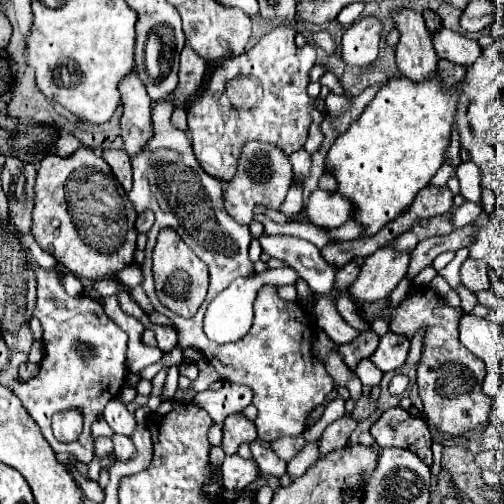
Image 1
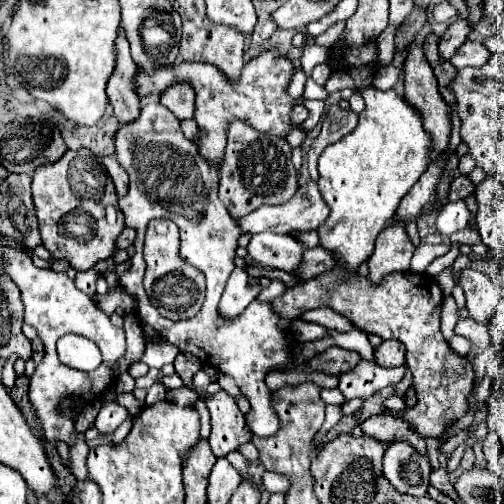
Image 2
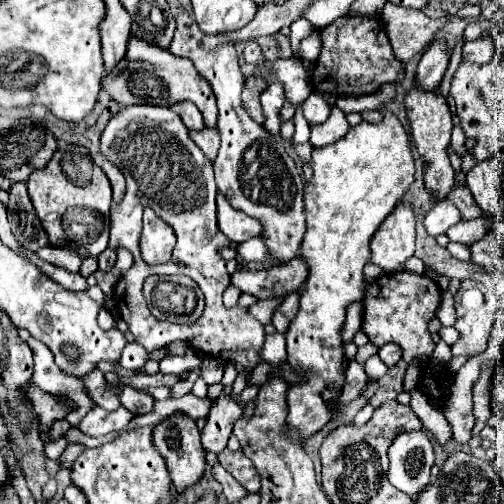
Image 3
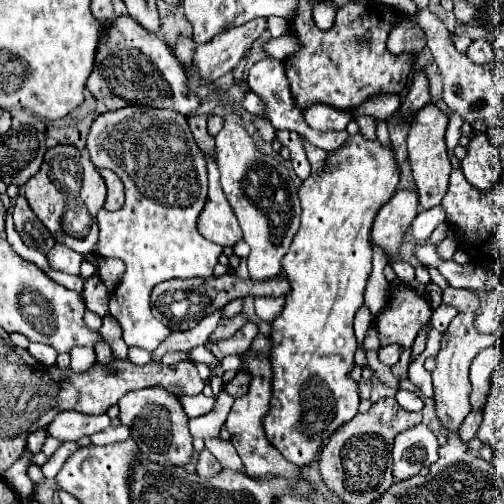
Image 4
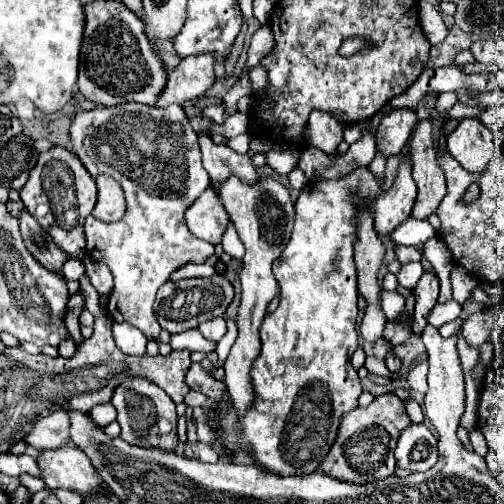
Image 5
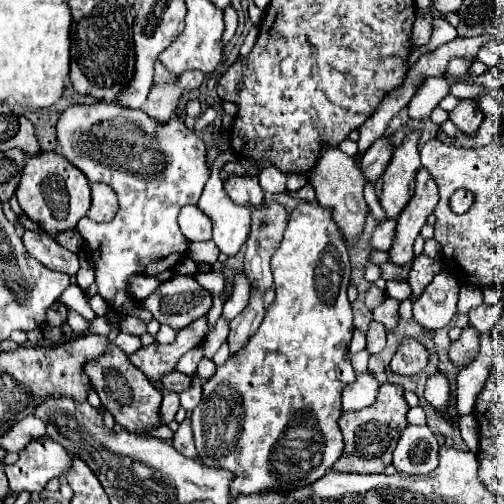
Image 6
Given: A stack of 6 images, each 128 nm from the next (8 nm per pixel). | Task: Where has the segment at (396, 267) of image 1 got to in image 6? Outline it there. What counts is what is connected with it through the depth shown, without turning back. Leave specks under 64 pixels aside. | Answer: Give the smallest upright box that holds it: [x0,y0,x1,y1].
[380,130,422,218]

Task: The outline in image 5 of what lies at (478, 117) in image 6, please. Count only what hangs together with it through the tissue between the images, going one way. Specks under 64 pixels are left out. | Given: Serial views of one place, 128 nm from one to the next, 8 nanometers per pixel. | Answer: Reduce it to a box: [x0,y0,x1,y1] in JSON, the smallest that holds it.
[446,118,496,172]

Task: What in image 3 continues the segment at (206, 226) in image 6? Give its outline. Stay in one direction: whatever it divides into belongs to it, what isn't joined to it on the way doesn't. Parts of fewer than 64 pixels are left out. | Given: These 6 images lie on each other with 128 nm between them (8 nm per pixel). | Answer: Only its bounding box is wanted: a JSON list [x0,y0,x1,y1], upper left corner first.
[190,128,260,244]

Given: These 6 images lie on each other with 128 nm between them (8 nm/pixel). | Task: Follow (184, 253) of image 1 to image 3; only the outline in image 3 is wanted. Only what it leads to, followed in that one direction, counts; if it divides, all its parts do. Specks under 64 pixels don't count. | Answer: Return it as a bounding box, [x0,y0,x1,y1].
[140,208,204,324]

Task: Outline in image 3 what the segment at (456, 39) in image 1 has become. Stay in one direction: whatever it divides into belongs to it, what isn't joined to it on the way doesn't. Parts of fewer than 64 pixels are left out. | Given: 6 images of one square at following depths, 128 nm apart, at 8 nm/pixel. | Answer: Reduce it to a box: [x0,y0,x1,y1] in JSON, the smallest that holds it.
[462,38,495,64]

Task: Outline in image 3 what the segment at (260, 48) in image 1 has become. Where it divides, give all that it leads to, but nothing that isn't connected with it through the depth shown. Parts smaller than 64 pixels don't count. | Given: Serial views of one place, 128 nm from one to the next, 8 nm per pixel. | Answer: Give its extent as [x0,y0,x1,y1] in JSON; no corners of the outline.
[102,36,266,126]

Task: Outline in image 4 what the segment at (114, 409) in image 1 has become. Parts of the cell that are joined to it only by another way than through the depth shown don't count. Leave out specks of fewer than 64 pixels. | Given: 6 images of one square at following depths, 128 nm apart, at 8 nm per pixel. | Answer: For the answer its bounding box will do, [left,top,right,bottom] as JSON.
[44,412,110,442]

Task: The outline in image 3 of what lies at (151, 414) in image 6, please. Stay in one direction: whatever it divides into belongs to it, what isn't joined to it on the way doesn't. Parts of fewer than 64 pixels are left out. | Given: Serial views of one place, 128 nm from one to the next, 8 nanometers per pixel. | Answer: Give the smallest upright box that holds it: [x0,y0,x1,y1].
[120,386,206,492]

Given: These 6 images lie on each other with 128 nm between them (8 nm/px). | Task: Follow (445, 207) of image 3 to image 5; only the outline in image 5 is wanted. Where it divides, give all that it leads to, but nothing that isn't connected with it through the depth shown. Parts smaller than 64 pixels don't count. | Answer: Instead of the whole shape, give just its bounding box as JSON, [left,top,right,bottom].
[388,218,436,246]

